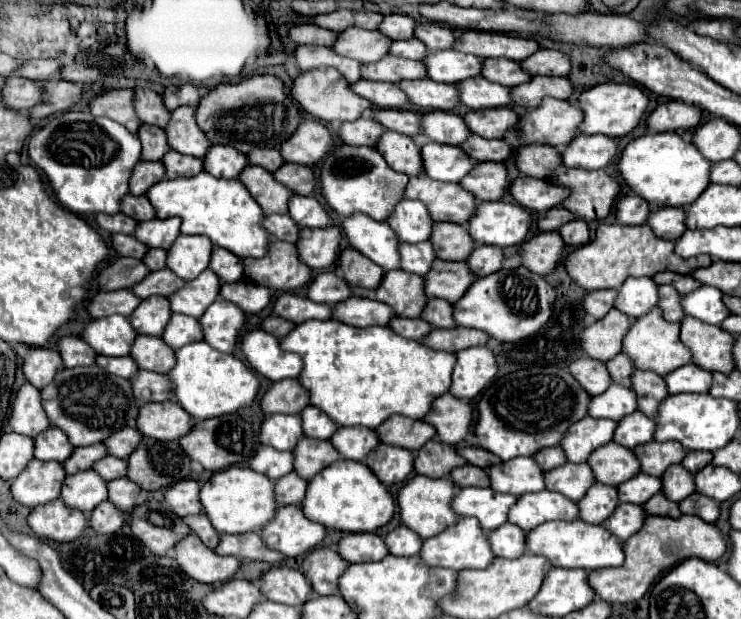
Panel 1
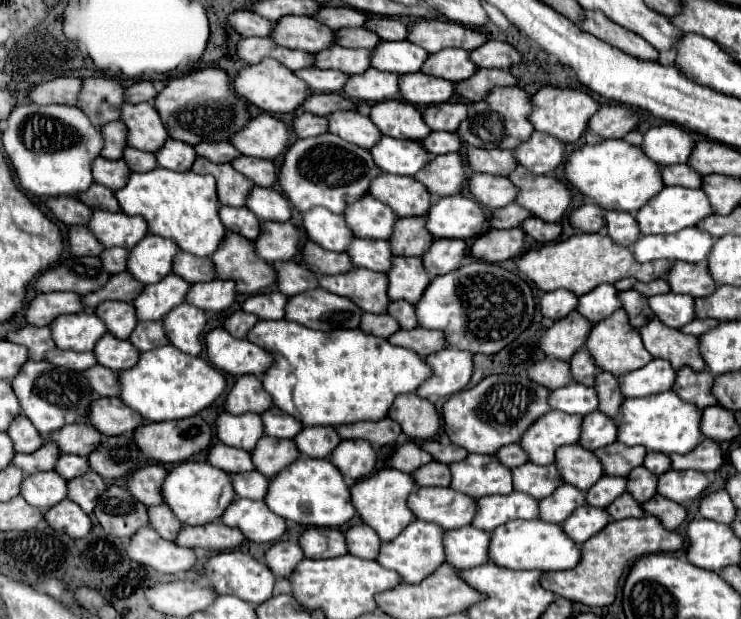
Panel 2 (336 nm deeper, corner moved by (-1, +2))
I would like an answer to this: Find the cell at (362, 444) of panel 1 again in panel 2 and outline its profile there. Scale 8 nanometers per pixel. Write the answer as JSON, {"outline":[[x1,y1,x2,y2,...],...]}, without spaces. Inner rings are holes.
{"outline":[[303,427,299,437,293,437,299,453,305,457,327,459,329,453,339,445,341,437,335,433,333,427]]}

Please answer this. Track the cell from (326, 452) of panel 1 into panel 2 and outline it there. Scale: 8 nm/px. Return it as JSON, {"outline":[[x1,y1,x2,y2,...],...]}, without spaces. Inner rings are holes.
{"outline":[[261,437,251,451,251,459,255,461,255,469,263,473,267,479,275,477,279,469,285,469,299,457,299,451,291,439,275,439,275,437]]}

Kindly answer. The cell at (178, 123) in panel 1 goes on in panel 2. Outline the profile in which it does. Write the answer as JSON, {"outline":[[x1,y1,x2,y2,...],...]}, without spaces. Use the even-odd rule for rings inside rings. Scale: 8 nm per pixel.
{"outline":[[125,103,121,121,127,127,127,145,139,151,157,151,167,141,167,131,151,103]]}

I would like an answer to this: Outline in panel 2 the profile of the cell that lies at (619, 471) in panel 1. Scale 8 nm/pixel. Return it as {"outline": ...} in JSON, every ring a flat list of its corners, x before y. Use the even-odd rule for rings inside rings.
{"outline":[[565,445,555,453,555,467,565,483,587,491,603,475,603,467,595,461,595,455,581,445]]}

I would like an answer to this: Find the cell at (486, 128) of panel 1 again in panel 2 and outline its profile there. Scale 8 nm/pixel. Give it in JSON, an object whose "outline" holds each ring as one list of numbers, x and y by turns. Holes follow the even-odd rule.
{"outline":[[439,103,421,107,423,121,431,131,457,131,463,117,467,117,467,105,465,103]]}

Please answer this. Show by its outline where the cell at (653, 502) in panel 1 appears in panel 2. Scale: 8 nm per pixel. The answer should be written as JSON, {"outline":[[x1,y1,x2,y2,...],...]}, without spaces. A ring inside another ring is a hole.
{"outline":[[619,495,611,505,605,507,611,519,627,519,627,517,643,517,643,509,639,509,639,503,629,495]]}

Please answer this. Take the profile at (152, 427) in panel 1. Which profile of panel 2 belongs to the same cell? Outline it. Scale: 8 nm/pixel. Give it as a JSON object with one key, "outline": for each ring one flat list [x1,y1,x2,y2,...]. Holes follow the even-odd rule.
{"outline":[[119,397,95,399,89,407,87,421,103,435,131,433,143,423,143,419,137,413,131,413,131,409,127,409,123,401,119,401]]}

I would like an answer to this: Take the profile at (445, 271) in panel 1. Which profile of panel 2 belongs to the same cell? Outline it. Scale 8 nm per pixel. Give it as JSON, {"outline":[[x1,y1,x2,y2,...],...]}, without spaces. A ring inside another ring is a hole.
{"outline":[[393,257,391,267,385,275,389,279,387,295,391,297,391,301,405,299,409,303,417,303,423,295,423,289,431,281,419,257]]}

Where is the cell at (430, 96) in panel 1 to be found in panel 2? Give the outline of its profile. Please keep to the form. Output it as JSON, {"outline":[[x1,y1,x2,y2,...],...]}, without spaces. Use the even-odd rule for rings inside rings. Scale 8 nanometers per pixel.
{"outline":[[367,69,361,75,349,77,349,81,343,87,343,93,349,99,373,101,373,103,393,99,399,93,399,75,377,71,377,69]]}

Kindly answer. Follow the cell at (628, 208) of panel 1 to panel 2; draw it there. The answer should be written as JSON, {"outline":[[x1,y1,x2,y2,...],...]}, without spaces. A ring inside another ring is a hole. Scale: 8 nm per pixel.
{"outline":[[583,205,583,207,577,207,569,213,569,223,573,229,577,231,583,231,583,233,599,233,603,231,605,227,605,211,599,209,597,205]]}

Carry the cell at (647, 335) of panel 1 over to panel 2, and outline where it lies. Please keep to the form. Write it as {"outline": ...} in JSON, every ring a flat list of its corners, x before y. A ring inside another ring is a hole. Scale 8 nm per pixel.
{"outline":[[617,309,617,311,611,313,609,317,597,321,597,323,591,327,591,331,589,331,587,341,585,341,583,347,589,351,589,355,593,357,595,365,597,365,599,369,609,371,609,373,615,375,615,377,619,377,619,375,623,375,623,373,629,373,629,371,633,371,633,369,639,369,639,367,647,365,647,363,653,359,653,357,645,351,645,345,641,343,641,337,639,337,639,331,629,325,627,313,625,313,623,309]]}

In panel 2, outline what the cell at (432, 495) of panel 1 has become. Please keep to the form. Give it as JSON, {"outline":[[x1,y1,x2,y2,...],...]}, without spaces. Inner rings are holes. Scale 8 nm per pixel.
{"outline":[[385,467,365,479,359,479,351,487,351,501,353,501,361,521,365,525,369,525,379,535,381,541,391,541,411,523,411,519,415,519,415,515,407,509,407,497,413,489,415,489,415,481,409,473]]}

